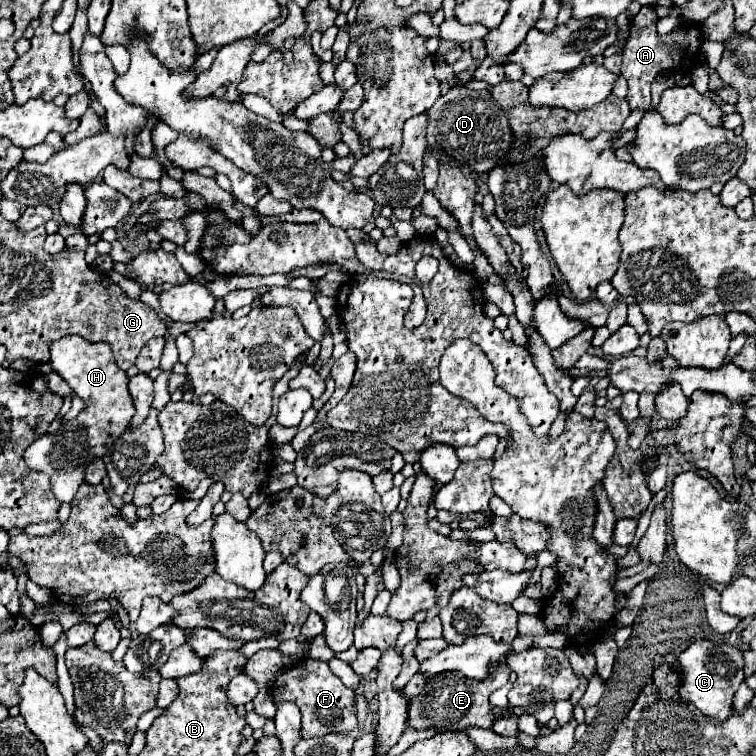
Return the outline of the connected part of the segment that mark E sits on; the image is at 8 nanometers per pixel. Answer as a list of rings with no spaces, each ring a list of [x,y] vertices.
[[[447,672],[437,680],[429,680],[425,684],[425,692],[413,698],[409,704],[409,720],[411,728],[437,728],[437,730],[463,730],[467,726],[491,728],[497,720],[493,716],[489,696],[509,682],[509,674],[491,674],[485,680],[469,680],[459,672]]]

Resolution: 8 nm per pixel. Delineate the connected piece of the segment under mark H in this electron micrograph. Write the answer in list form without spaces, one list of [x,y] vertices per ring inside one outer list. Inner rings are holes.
[[[67,336],[51,344],[51,368],[69,388],[87,404],[87,408],[73,420],[37,438],[23,454],[23,460],[33,470],[49,474],[53,494],[59,502],[71,502],[77,488],[85,482],[85,470],[95,458],[103,458],[113,442],[127,430],[125,424],[133,418],[133,402],[127,390],[127,374],[117,368],[111,348],[105,342],[93,344],[83,336]]]

